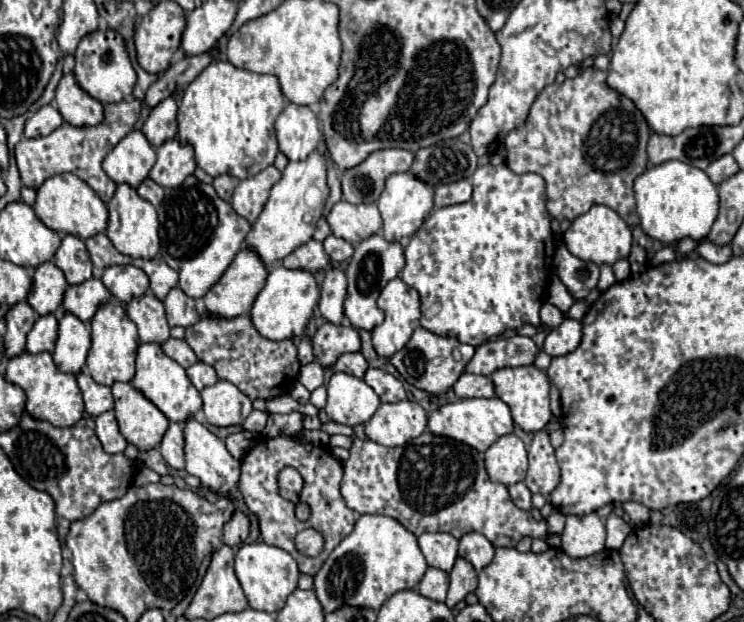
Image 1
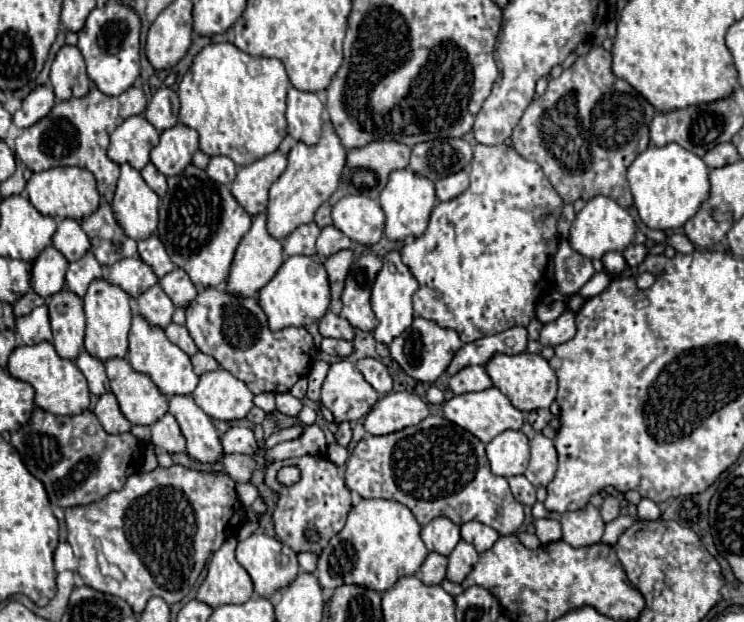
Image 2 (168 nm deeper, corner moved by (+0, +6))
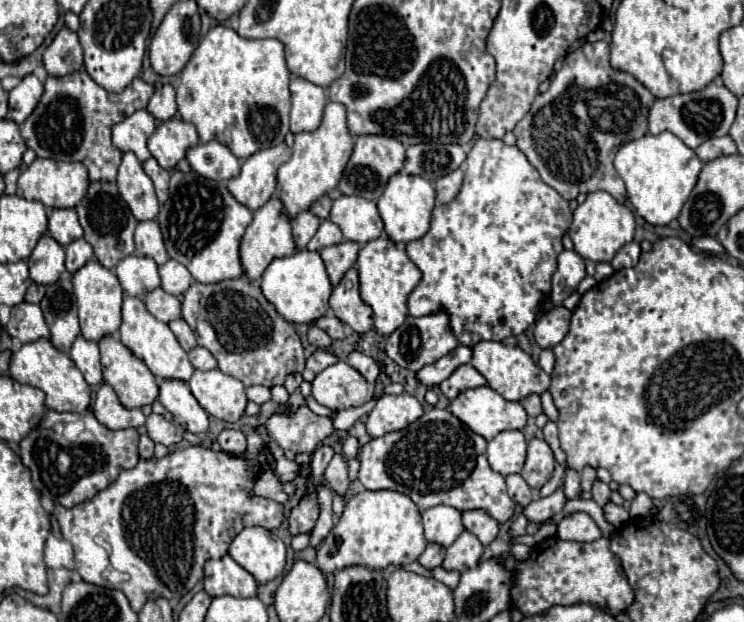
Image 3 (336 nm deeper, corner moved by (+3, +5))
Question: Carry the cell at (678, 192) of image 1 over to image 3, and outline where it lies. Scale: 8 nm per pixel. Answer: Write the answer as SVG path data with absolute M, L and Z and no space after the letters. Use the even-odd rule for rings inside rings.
M661 132L657 136L645 134L633 142L623 144L615 156L615 170L627 186L631 204L649 224L659 226L669 224L679 216L685 200L697 184L701 168L703 162L697 158L697 154L669 132Z

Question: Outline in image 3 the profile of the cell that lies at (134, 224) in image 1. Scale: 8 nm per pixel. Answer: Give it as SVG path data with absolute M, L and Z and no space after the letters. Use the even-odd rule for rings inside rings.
M133 152L123 154L123 162L117 174L117 188L139 222L157 218L159 202L153 190L153 182L145 174L143 164L137 160Z

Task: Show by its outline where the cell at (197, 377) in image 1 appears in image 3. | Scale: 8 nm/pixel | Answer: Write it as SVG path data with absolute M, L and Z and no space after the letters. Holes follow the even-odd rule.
M195 346L191 352L189 352L189 360L191 364L197 368L197 370L213 370L217 368L217 360L213 358L213 354L201 346Z

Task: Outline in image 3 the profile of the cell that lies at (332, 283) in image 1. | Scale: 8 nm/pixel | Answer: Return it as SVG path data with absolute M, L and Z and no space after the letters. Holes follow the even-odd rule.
M349 240L341 242L337 246L327 246L327 248L319 250L333 286L337 286L339 280L343 278L343 274L355 264L357 252L359 252L359 244L357 242L349 242Z

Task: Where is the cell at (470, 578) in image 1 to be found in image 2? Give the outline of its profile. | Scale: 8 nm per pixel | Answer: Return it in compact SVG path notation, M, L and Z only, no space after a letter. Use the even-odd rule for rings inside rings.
M460 541L448 557L446 579L452 583L462 583L466 579L466 575L472 571L472 567L476 565L476 561L478 561L478 553L476 553L474 545Z

